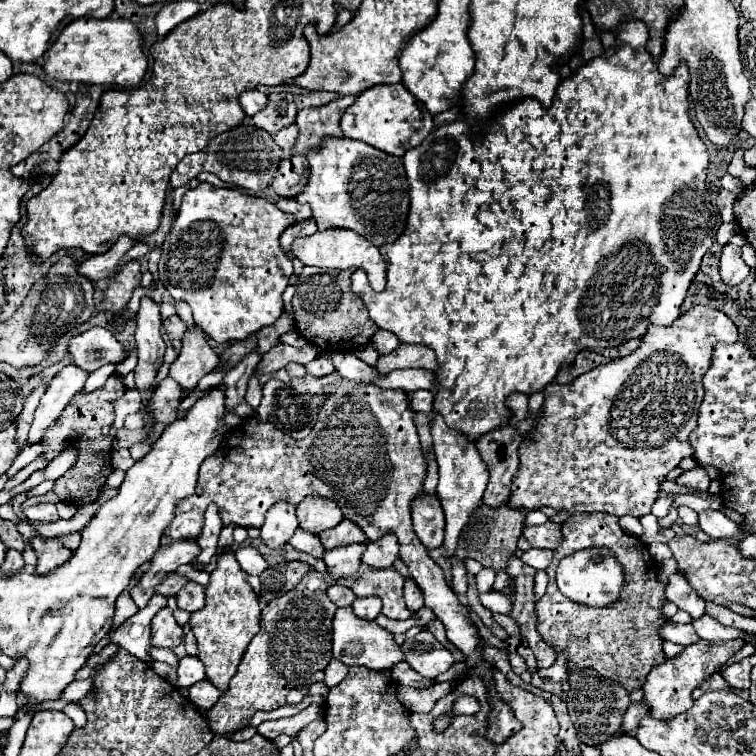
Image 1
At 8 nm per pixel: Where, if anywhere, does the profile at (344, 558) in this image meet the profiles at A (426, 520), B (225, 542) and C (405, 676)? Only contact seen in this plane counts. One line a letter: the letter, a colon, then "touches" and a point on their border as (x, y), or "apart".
A: apart
B: apart
C: apart

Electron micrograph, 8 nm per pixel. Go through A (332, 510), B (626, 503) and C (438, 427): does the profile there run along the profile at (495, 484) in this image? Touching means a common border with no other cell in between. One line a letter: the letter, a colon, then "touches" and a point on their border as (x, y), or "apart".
A: apart
B: touches (516, 470)
C: touches (486, 468)

